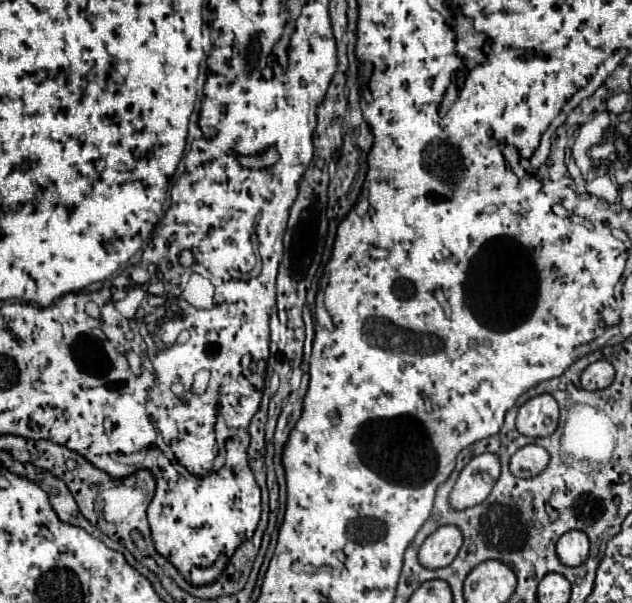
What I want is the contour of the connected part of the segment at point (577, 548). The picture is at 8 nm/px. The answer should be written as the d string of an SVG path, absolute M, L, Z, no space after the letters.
M578 529L564 533L556 543L556 553L558 553L560 561L570 567L584 563L588 559L588 549L590 549L588 535Z

